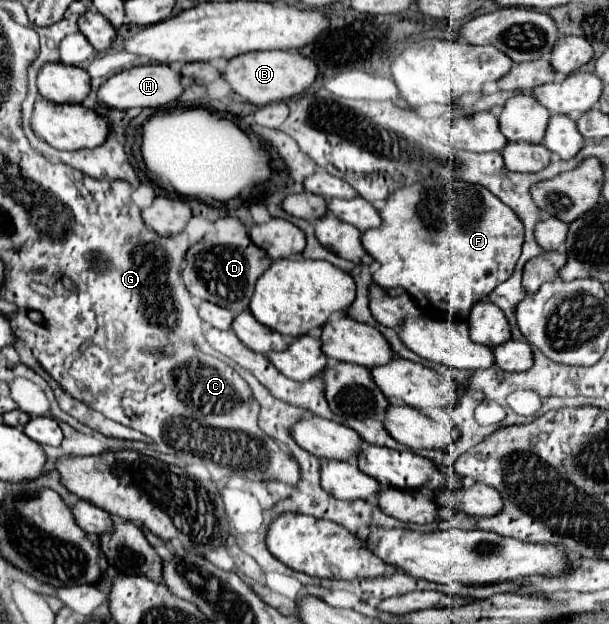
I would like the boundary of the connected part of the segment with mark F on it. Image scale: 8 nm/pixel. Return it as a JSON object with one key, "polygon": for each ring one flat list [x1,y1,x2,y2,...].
{"polygon":[[428,178,428,180,418,180,410,186,402,186,398,188,396,192,392,192,386,200,386,206,380,210,380,218,382,218,382,224,378,228,370,228,366,232,362,232,362,246,366,248,366,252,370,256,374,256,374,260,380,262,380,268,374,272,374,280,376,284,380,284,382,288,390,290,390,288,404,288,412,300,416,302,416,306,426,314,426,316,432,316,432,318,442,318,442,320,454,320,454,322,460,322,460,320,466,320,468,314,470,314,470,308,474,302,486,298,500,282,508,280,508,276,512,274,518,258,520,258,520,252,522,252,522,242,524,242,524,226,522,222,518,220,518,216,504,204,500,202,492,192,488,192,484,186,476,186,476,184,466,184,466,182,442,182,442,180,434,180,434,178]]}

